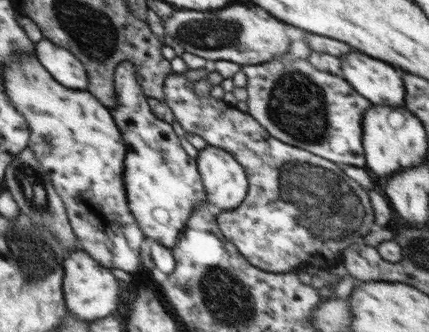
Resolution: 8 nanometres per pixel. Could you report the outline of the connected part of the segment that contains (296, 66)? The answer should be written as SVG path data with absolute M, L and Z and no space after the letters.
M283 59L283 62L278 60L270 60L269 62L264 62L258 65L245 65L241 67L241 71L247 76L247 86L245 87L248 93L247 105L248 105L248 114L252 115L254 120L257 120L267 131L270 136L277 138L280 142L285 142L290 144L290 146L295 146L301 148L302 150L310 151L316 156L330 160L330 162L336 162L336 164L350 164L350 166L366 166L366 160L364 160L364 150L362 150L362 142L360 142L360 136L362 136L362 116L366 112L366 108L374 105L369 100L366 100L360 94L354 92L354 88L338 78L338 76L332 76L332 73L326 71L320 71L319 69L314 68L313 65L308 63L308 60L304 59Z

